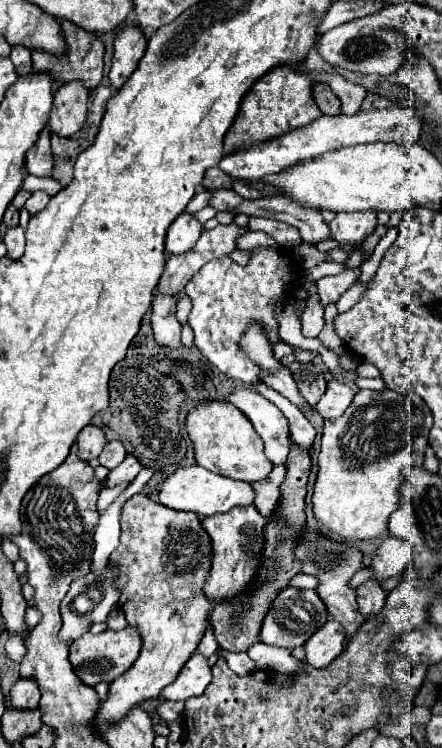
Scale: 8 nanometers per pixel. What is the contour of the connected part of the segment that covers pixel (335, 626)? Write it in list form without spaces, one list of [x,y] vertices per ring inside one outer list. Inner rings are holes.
[[[328,621],[306,643],[306,663],[312,667],[328,667],[344,649],[346,631],[338,621]]]

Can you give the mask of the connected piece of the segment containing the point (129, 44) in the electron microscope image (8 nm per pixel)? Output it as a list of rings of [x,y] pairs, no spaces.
[[[124,29],[116,35],[112,69],[110,69],[112,87],[120,89],[128,81],[132,71],[138,67],[138,61],[142,59],[144,51],[146,51],[146,39],[140,29]]]

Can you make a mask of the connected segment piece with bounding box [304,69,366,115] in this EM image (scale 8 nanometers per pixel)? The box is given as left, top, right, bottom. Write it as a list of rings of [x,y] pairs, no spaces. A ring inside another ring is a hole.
[[[306,69],[304,73],[310,75],[314,81],[328,85],[338,95],[338,99],[342,103],[342,113],[354,115],[354,113],[360,111],[360,105],[362,105],[362,101],[366,97],[366,89],[364,87],[360,87],[356,83],[350,83],[350,81],[346,81],[340,75],[326,73],[326,71],[310,71],[310,69]]]

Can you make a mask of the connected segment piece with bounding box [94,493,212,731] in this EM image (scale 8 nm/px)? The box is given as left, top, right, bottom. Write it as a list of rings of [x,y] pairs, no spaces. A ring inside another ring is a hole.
[[[140,493],[140,495],[130,497],[124,503],[120,525],[122,525],[120,545],[110,555],[110,561],[118,563],[118,567],[120,567],[116,587],[122,597],[120,597],[118,605],[124,611],[128,625],[138,629],[138,633],[142,637],[142,649],[140,649],[140,655],[134,661],[134,665],[110,685],[110,693],[108,693],[106,701],[102,701],[102,705],[98,709],[98,717],[94,719],[96,727],[100,727],[100,731],[104,731],[106,723],[112,723],[112,721],[124,717],[128,709],[142,703],[144,699],[158,697],[160,691],[176,679],[178,671],[188,661],[188,657],[196,651],[200,639],[204,637],[204,631],[208,627],[210,609],[212,609],[212,599],[206,597],[206,593],[202,589],[204,581],[208,577],[210,565],[212,565],[212,541],[210,541],[208,533],[204,531],[196,513],[168,509]]]

